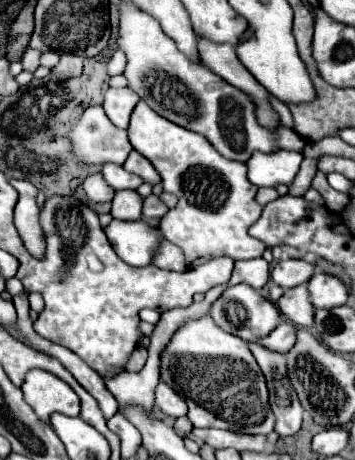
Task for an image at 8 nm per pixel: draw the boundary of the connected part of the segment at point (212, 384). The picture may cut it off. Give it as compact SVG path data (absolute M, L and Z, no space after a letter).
M211 316L185 322L161 356L161 380L187 398L189 420L195 428L223 428L239 434L269 434L275 414L269 408L267 384L247 344L227 334Z

